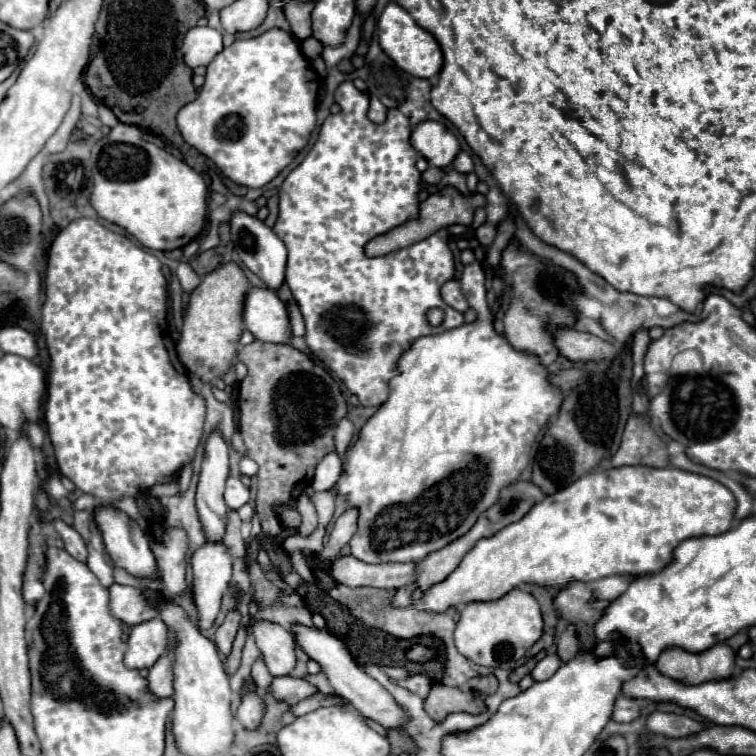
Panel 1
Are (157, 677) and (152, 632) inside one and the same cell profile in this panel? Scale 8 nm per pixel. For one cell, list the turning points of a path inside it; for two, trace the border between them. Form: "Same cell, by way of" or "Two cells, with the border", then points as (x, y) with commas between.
Two cells, with the border (145, 673), (150, 668), (152, 668), (154, 664), (156, 664), (156, 662), (160, 659), (160, 656), (163, 656), (167, 652), (167, 649), (169, 648)

